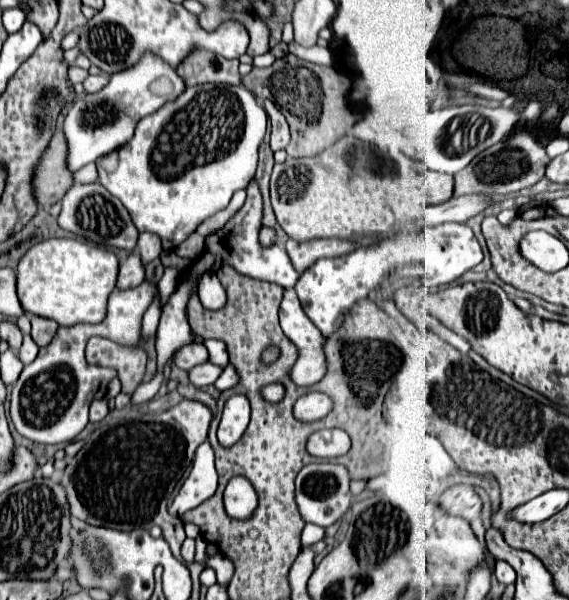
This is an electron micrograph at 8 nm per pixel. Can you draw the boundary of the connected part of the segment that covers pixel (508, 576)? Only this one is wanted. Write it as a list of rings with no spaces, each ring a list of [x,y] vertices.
[[[496,561],[496,579],[500,583],[514,583],[516,581],[516,571],[506,561]]]

